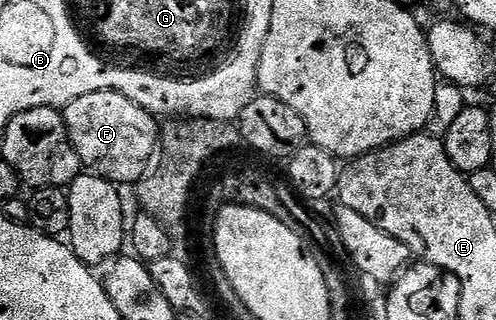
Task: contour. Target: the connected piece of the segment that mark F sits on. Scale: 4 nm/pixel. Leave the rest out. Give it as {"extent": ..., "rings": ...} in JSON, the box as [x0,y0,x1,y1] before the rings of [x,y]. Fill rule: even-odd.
{"extent":[62,90,160,184],"rings":[[[113,90],[90,92],[90,96],[78,96],[78,100],[63,107],[62,113],[72,147],[78,152],[81,167],[87,173],[96,174],[99,178],[105,178],[106,181],[117,184],[123,184],[123,182],[135,184],[145,177],[146,171],[149,169],[148,161],[151,160],[152,154],[154,158],[158,150],[160,130],[157,119],[142,108],[138,108],[138,104],[134,104],[134,100]]]}

